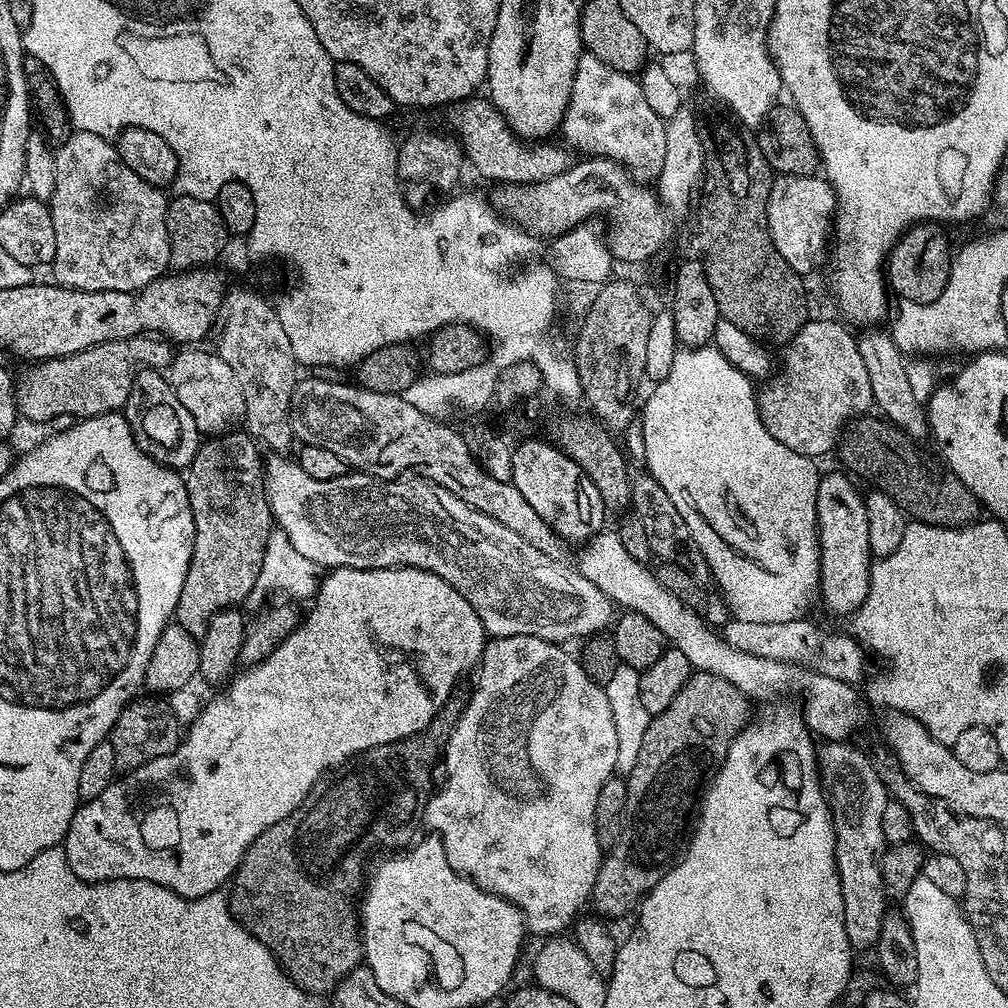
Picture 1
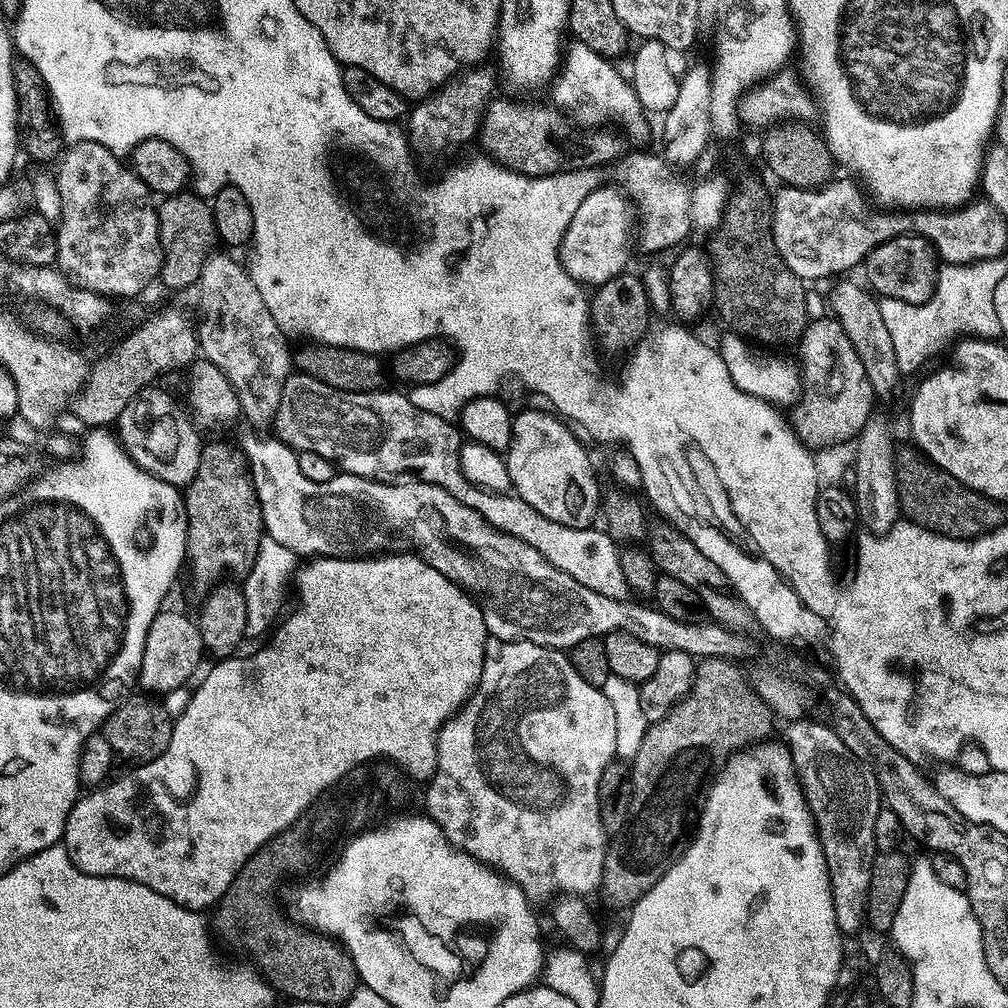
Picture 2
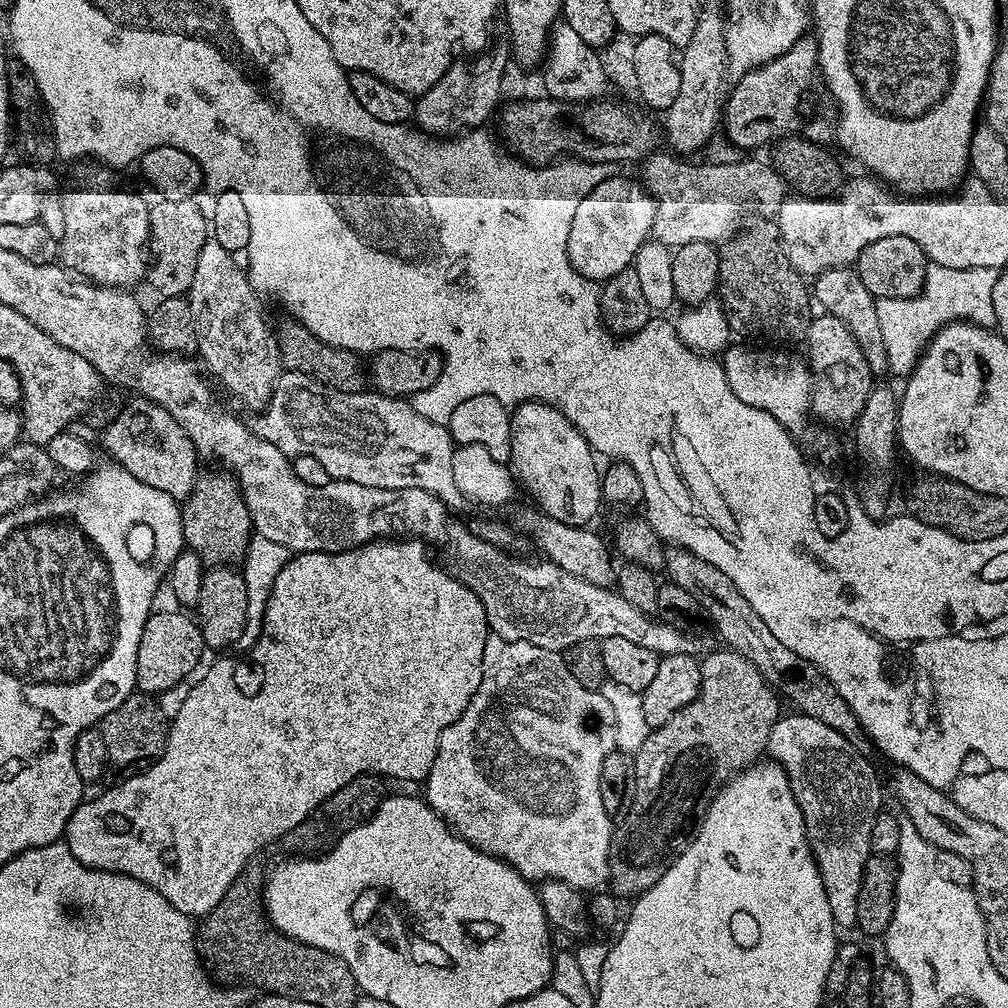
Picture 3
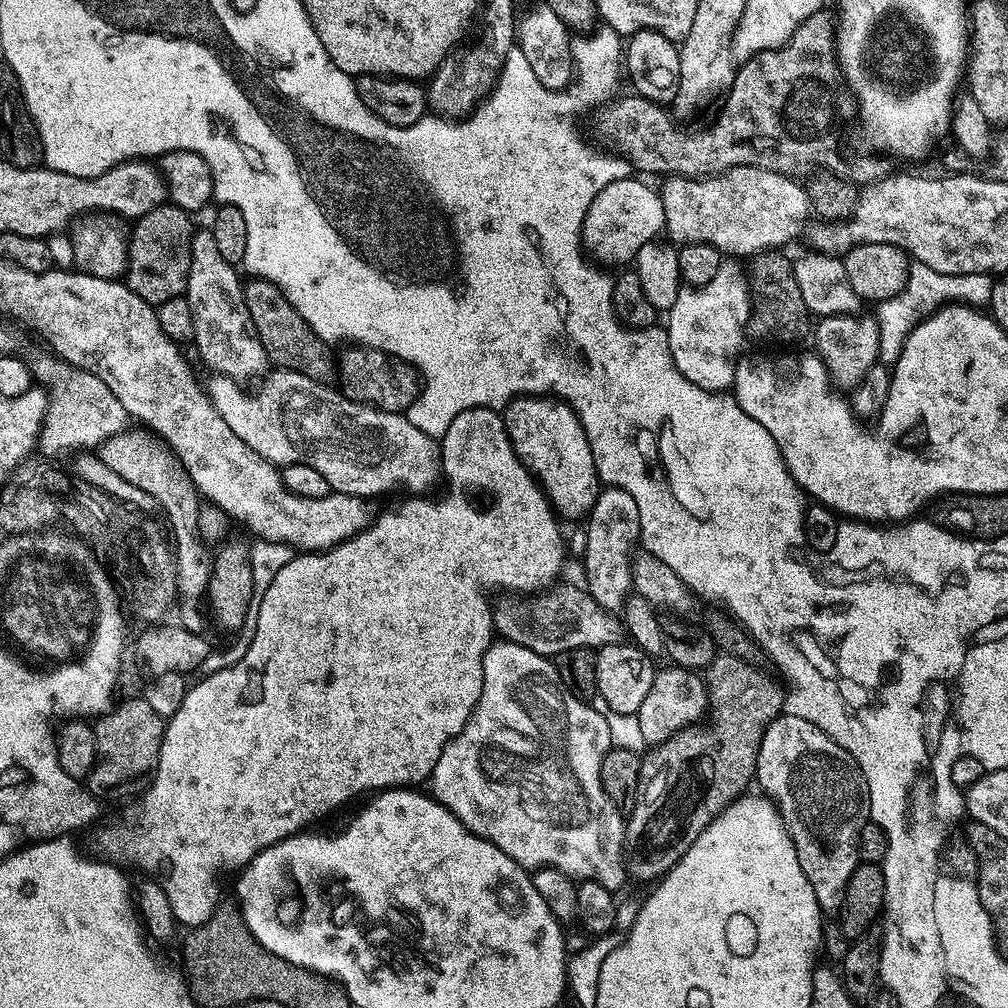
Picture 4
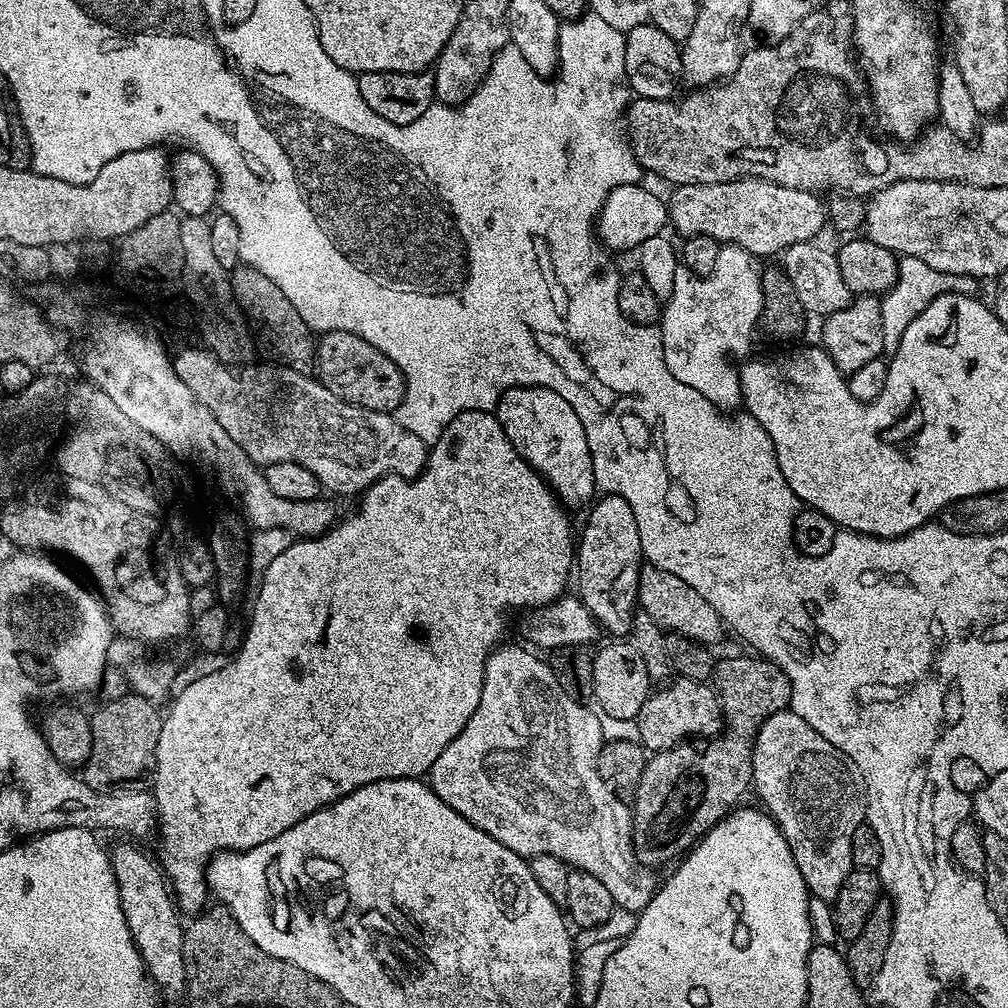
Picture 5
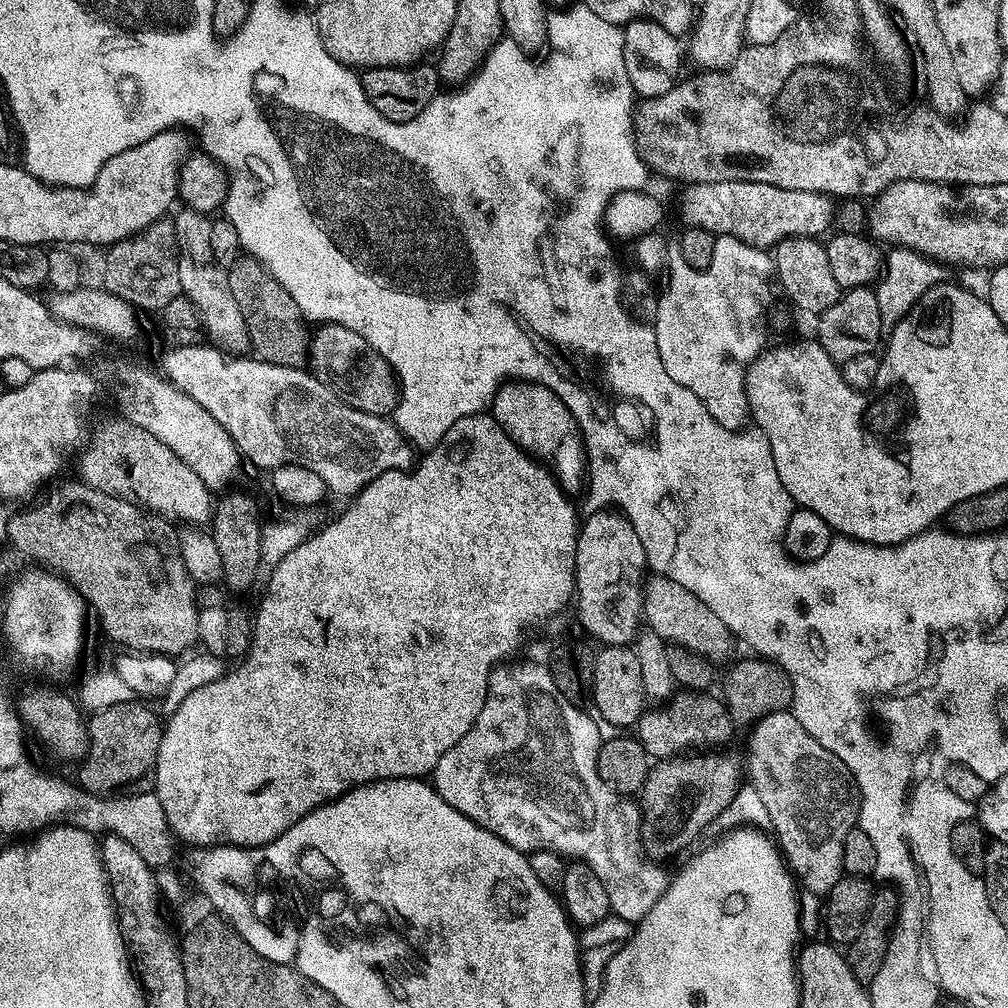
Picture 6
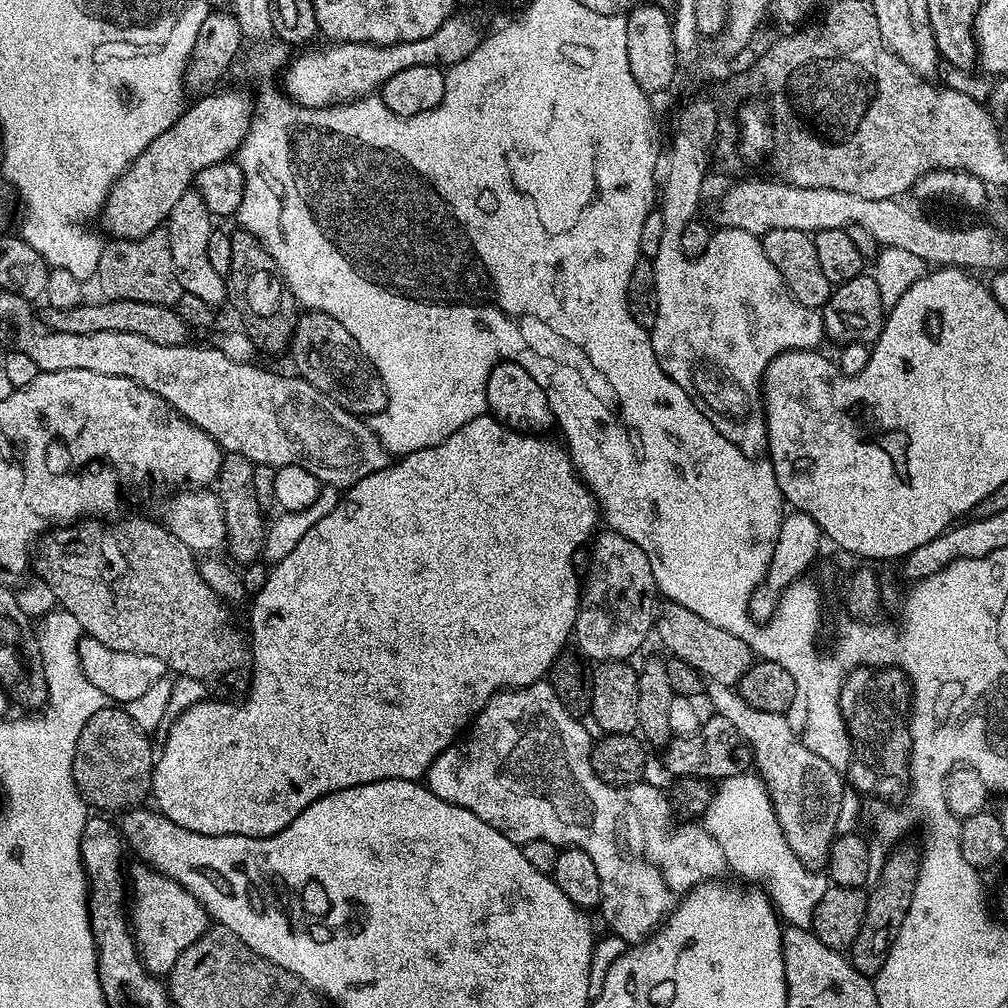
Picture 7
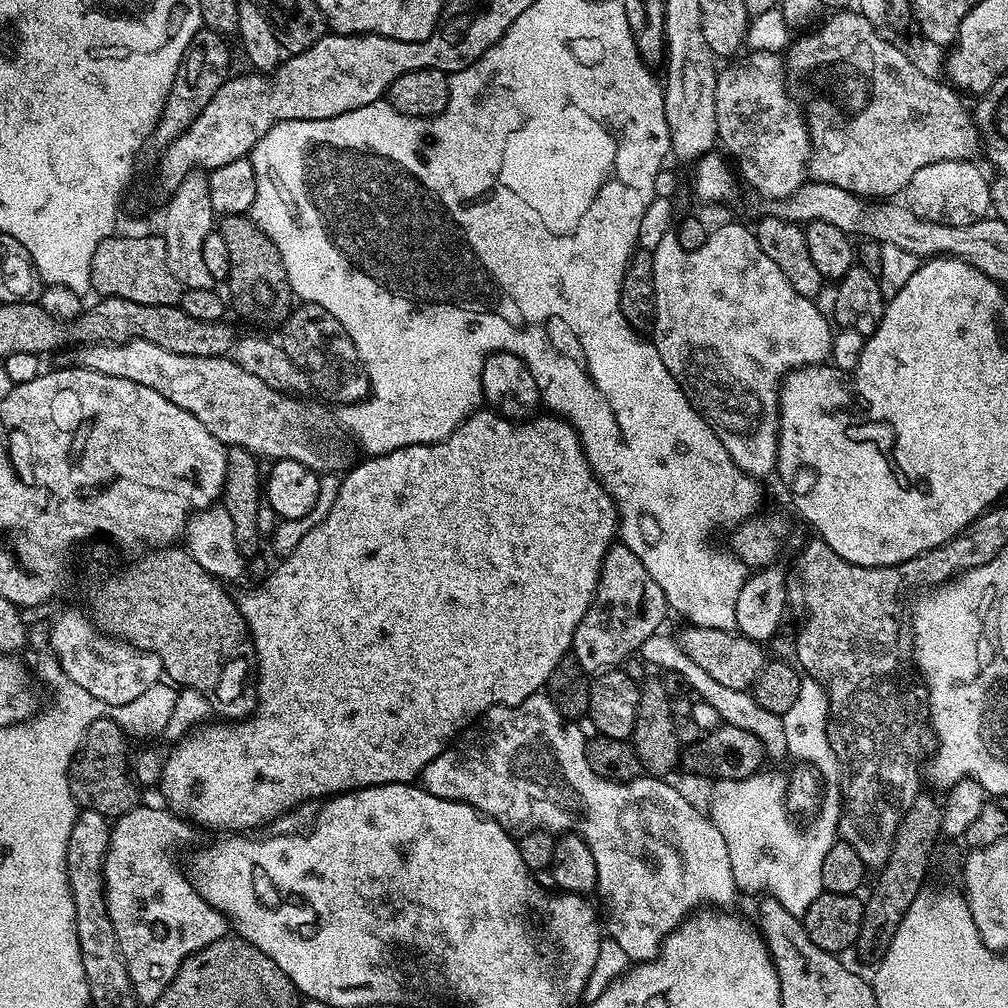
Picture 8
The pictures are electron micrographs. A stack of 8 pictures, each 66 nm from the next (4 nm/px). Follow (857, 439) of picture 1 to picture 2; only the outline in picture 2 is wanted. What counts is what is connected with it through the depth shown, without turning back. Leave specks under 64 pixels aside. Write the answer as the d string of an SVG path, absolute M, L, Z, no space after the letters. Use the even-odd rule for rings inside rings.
M915 446L897 447L894 452L894 459L896 462L896 493L900 499L903 519L910 520L913 524L936 532L940 536L949 536L955 540L972 540L975 536L984 536L987 532L1001 528L1006 522L1005 505L1001 504L999 500L992 500L984 493L958 482L958 478L954 478L954 474L939 468L919 448Z

